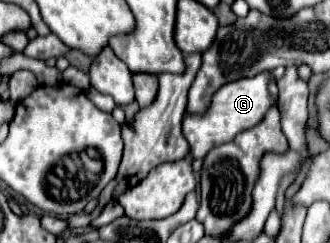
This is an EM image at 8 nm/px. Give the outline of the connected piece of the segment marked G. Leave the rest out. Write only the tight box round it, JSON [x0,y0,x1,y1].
[181,72,275,158]

